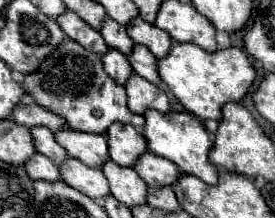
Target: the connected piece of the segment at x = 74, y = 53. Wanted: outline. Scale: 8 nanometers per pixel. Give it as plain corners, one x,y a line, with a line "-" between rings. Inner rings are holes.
64,39
64,43
56,49
56,53
52,53
52,57
48,57
40,69
36,73
30,73
24,77
24,87
26,87
26,93
40,105
40,107
46,107
54,113
60,113
66,121
68,121
68,127
74,129
74,131
86,131
86,133
106,133
108,127
112,123
128,123
132,127
144,127
144,117
142,115
134,115
130,113
128,105
126,105
126,91
124,87
116,85
106,73
104,73
104,67
102,67
102,59
98,59
96,53
84,49
82,45
78,45
76,41
72,39

